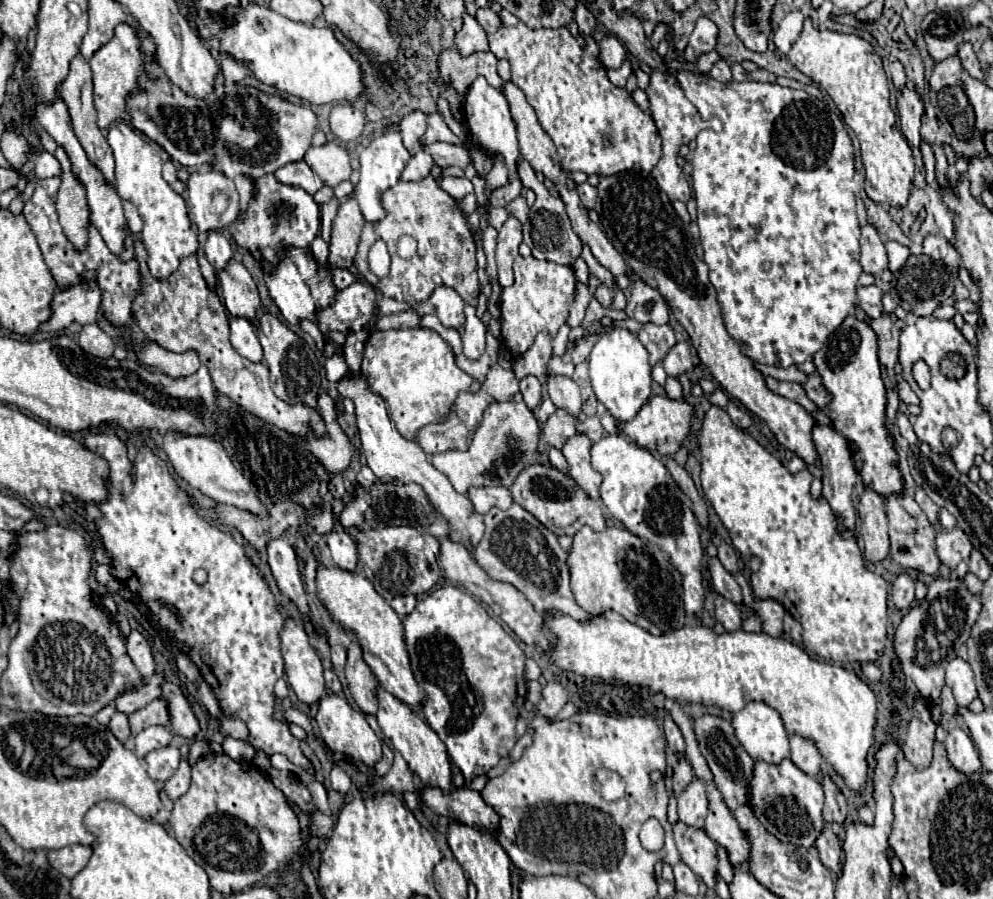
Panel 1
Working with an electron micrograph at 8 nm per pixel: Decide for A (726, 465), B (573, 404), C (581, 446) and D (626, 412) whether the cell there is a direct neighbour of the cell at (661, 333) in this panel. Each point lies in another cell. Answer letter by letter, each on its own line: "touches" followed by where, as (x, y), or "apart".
A: apart
B: apart
C: apart
D: touches (645, 348)

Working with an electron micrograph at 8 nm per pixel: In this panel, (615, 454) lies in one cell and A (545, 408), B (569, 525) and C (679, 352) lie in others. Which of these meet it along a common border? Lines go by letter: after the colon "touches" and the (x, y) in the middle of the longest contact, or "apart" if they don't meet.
A: apart
B: touches (603, 506)
C: apart

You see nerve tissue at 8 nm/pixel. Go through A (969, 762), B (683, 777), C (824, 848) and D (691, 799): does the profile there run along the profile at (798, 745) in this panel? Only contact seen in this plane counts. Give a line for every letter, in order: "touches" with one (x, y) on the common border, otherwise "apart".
A: apart
B: apart
C: apart
D: apart

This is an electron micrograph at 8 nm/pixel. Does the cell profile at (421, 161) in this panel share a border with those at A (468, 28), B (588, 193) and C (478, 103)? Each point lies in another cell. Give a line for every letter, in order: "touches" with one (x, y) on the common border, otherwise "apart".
A: apart
B: apart
C: apart

